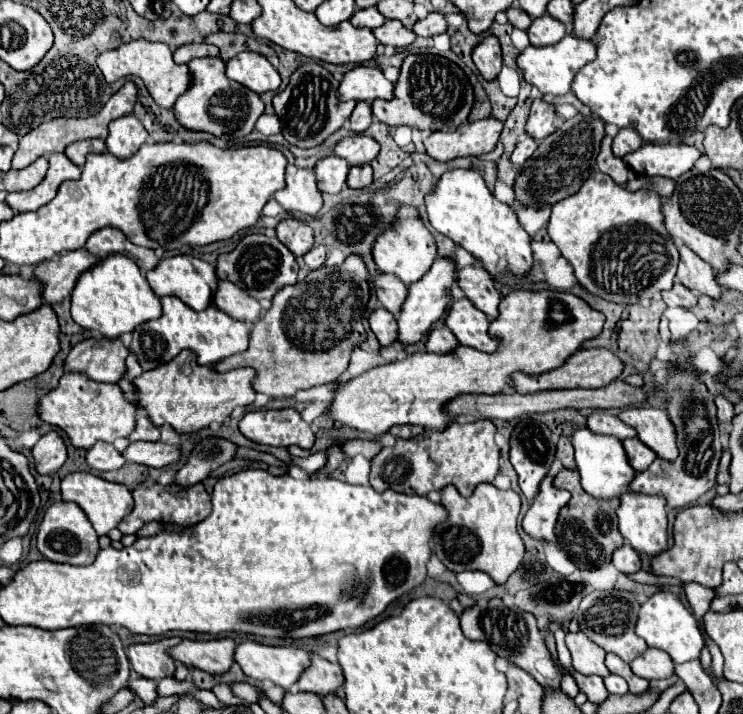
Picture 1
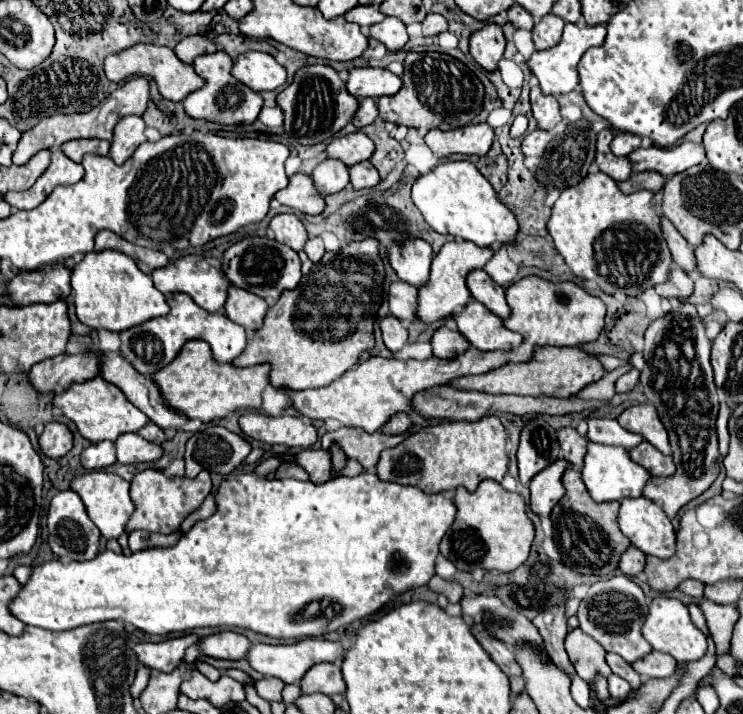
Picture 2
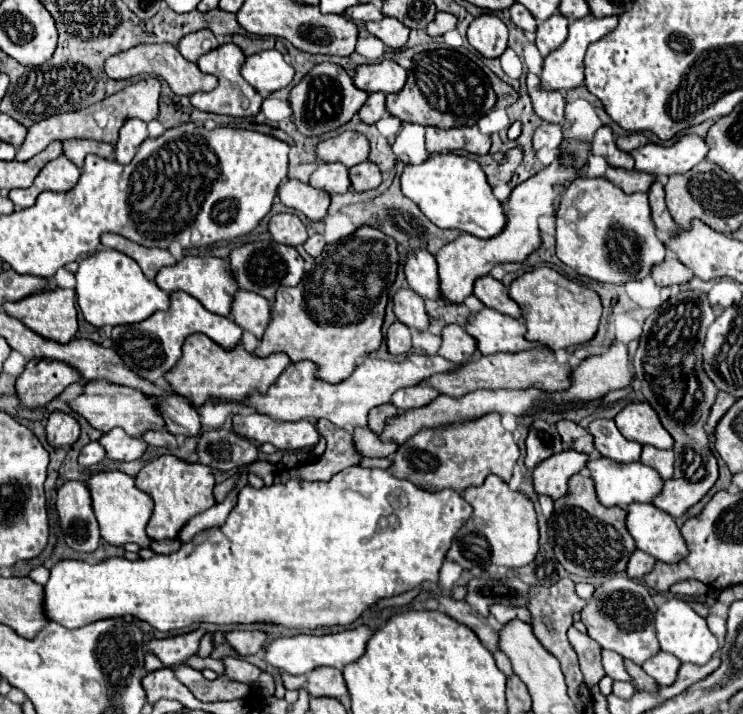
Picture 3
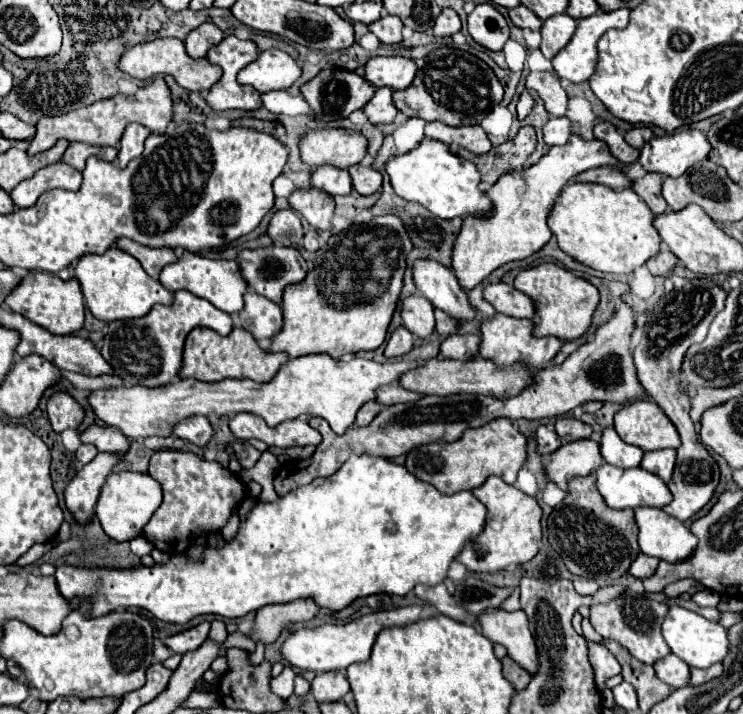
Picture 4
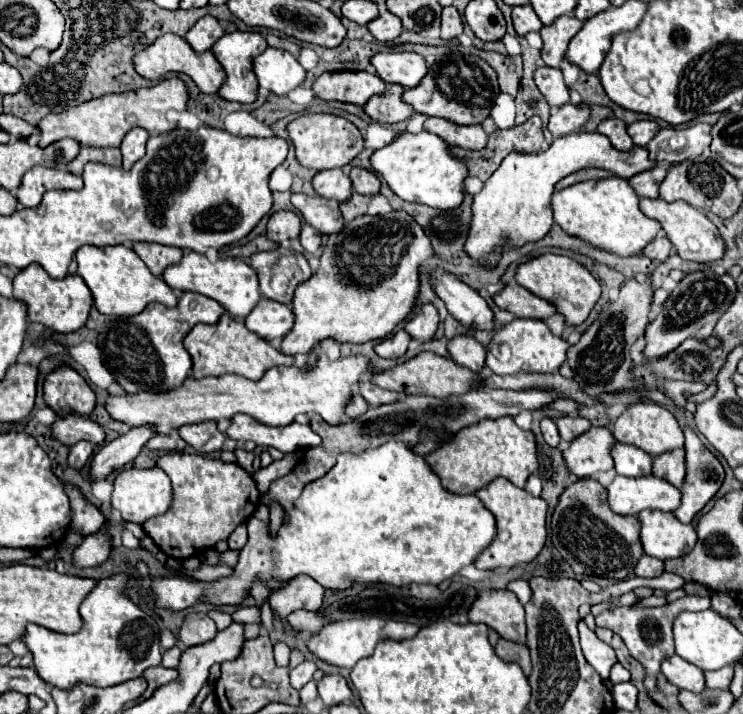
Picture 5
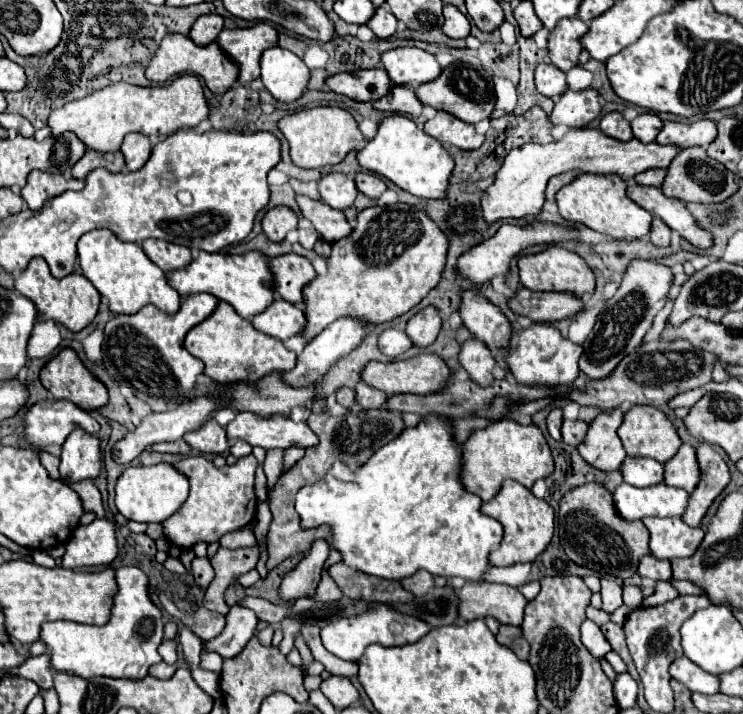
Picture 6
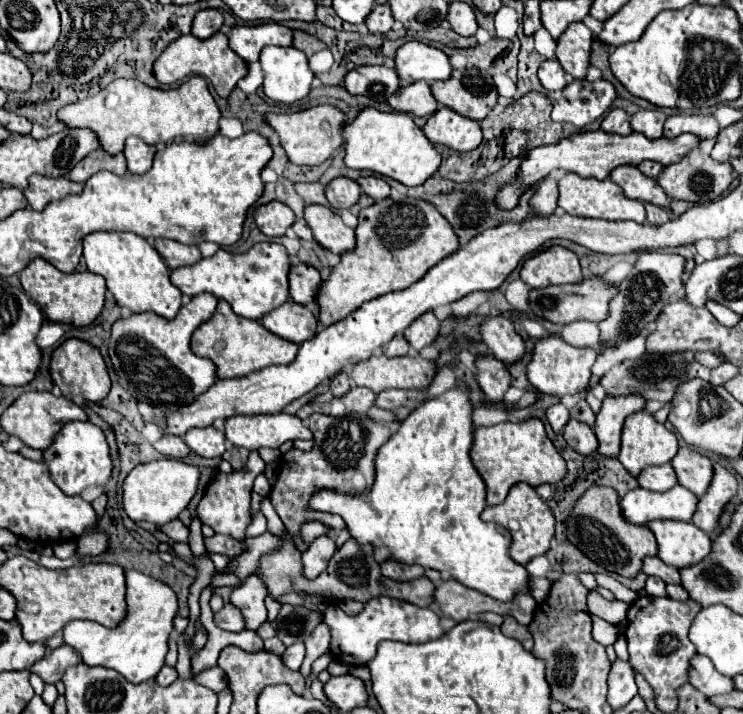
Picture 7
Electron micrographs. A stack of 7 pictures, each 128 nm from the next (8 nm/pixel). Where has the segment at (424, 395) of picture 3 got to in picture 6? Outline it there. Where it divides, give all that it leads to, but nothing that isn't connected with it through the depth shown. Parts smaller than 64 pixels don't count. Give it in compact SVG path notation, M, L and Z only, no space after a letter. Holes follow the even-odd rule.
M358 382L356 384L356 402L362 406L362 408L380 408L388 402L388 394L382 392L382 390L376 390L364 382Z

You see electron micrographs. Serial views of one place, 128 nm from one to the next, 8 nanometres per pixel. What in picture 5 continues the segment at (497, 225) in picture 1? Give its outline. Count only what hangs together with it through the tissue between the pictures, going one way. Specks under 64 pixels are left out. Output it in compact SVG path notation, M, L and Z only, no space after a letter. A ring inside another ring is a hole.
M404 132L386 148L376 150L370 162L376 174L380 174L388 182L390 190L402 200L428 204L436 210L458 208L464 200L464 180L468 176L468 168L450 154L448 144L436 134Z

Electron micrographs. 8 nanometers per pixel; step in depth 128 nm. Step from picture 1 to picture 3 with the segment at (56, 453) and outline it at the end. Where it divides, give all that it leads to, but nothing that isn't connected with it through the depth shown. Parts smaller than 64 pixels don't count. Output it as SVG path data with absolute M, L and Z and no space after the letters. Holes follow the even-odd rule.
M52 412L48 416L46 424L46 440L54 448L68 448L72 446L80 436L80 426L78 422L64 414L64 412Z

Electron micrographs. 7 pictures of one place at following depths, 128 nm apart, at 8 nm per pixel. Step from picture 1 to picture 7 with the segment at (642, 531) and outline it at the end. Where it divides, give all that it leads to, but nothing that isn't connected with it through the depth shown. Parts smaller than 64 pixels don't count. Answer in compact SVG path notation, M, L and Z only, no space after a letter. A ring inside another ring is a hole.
M652 520L648 528L658 542L658 558L670 566L698 564L710 552L710 536L690 522Z

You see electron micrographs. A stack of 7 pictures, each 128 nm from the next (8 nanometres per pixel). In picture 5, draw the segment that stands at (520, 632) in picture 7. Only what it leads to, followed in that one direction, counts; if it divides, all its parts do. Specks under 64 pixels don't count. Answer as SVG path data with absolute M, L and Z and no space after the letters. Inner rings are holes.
M500 638L498 646L496 646L496 656L500 660L504 660L504 662L516 662L516 664L520 664L522 672L526 676L530 676L532 668L530 668L530 654L528 654L526 646L518 646L518 644L512 644L512 642Z

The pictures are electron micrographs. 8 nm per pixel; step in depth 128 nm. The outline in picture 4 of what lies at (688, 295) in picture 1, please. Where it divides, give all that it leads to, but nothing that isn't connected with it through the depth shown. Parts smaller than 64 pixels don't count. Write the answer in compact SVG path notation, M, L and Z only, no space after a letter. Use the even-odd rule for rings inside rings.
M664 248L664 250L660 250L660 254L656 254L656 258L652 258L652 260L646 262L646 268L648 268L654 276L666 276L668 272L674 270L676 264L678 264L676 256Z

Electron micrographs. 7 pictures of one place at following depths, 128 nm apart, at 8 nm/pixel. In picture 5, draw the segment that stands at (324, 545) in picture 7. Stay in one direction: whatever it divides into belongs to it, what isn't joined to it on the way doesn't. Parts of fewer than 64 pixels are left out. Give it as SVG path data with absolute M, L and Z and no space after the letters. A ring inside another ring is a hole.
M296 576L292 584L280 588L280 592L272 592L268 596L268 604L274 616L284 620L294 610L318 610L322 606L324 588L316 584L310 576Z

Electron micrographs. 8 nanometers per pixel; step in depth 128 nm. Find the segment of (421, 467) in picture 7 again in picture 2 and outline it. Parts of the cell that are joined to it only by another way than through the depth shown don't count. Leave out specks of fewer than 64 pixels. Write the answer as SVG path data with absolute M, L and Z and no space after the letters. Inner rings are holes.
M254 472L244 474L232 474L222 480L216 492L216 512L202 522L196 522L190 532L182 534L174 546L168 548L146 548L138 550L132 556L116 554L112 550L100 552L94 560L88 562L68 562L62 564L60 560L50 560L40 566L32 568L32 574L28 582L22 586L16 598L8 604L8 610L12 616L16 616L20 622L38 626L44 630L72 630L84 624L92 622L106 622L106 620L124 620L132 626L136 626L142 632L164 636L168 632L186 632L194 628L216 628L216 626L230 626L230 628L250 628L254 632L272 636L272 638L306 638L306 636L322 636L326 632L332 632L336 628L342 628L354 620L366 618L380 610L388 600L394 596L428 584L428 580L434 576L434 560L438 556L438 544L444 536L444 532L452 526L452 520L456 516L456 506L452 500L446 500L442 494L424 494L416 486L400 486L392 482L382 482L374 474L358 474L354 478L340 476L332 478L324 484L312 484L312 482L300 482L294 478L264 478L256 476Z

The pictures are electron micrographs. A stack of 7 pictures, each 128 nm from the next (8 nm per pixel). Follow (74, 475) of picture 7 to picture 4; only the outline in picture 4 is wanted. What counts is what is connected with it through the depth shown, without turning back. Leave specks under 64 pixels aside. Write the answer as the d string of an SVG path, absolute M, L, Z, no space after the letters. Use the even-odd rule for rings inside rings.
M82 444L78 450L76 450L76 460L80 464L88 464L94 460L94 456L98 454L98 450L92 446L92 444Z

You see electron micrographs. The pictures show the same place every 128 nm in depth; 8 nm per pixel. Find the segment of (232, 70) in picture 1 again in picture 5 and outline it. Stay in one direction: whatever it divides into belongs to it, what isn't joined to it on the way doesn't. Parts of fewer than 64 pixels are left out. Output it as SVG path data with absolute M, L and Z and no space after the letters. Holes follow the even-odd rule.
M266 48L260 56L256 56L252 72L256 74L258 84L276 96L286 96L306 78L306 70L298 64L298 60L276 48Z

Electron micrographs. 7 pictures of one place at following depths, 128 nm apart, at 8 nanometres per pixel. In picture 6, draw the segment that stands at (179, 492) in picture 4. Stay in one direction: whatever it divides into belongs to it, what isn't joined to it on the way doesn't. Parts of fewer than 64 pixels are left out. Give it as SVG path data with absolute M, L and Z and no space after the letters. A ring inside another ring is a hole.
M188 456L174 464L174 468L184 474L190 482L190 496L182 504L178 512L174 512L168 520L162 522L164 536L168 542L178 546L180 550L190 550L198 542L218 542L226 532L238 530L248 526L256 516L256 494L254 494L254 472L256 472L256 458L244 456L232 466L216 468L204 456Z

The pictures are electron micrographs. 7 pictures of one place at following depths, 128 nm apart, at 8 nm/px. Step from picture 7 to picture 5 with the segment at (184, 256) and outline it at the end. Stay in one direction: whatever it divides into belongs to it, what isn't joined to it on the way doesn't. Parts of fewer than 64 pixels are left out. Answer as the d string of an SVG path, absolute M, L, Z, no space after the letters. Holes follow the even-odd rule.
M134 242L132 250L142 258L142 262L148 266L148 270L154 276L160 276L164 268L180 262L182 250L172 248L172 246L162 246L162 244L148 244L148 242Z

